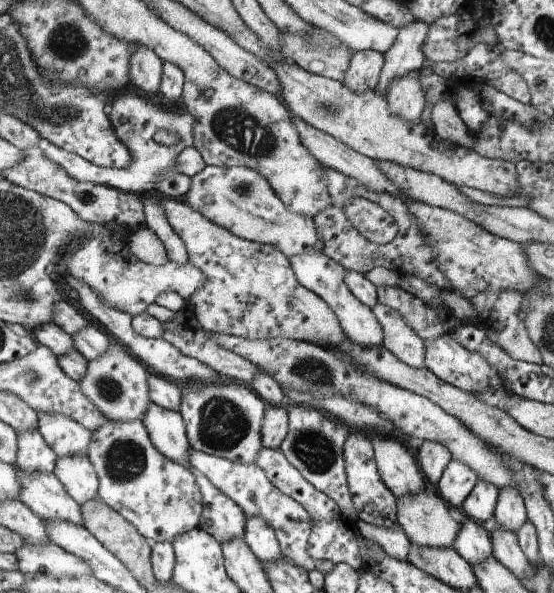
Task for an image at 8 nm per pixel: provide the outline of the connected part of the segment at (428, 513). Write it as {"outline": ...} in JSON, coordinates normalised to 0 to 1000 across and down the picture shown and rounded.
{"outline":[[[764,826],[717,841],[717,879],[735,897],[745,917],[767,922],[816,922],[834,885],[825,875],[818,875],[803,840],[794,833]]]}

